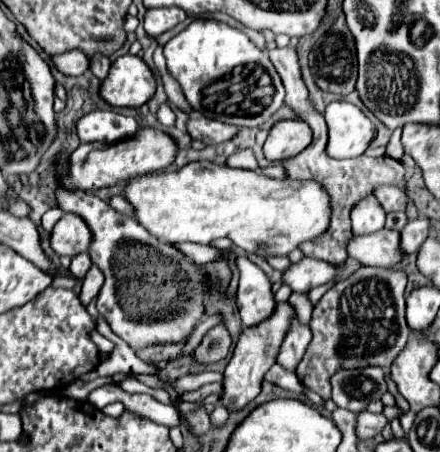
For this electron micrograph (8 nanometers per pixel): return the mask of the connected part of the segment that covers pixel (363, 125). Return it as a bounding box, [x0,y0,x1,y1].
[325,101,375,159]

